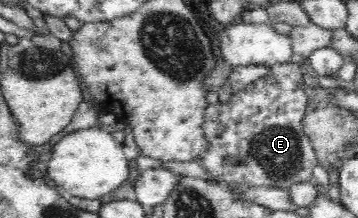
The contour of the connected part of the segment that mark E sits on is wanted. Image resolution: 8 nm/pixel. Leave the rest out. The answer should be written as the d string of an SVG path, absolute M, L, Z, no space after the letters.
M293 62L274 65L268 69L268 75L266 75L266 77L260 77L260 79L253 81L244 89L238 91L232 90L230 100L227 103L217 102L208 104L204 108L205 118L203 123L203 134L209 144L208 147L193 160L199 163L215 181L227 183L227 185L231 185L231 187L275 187L276 189L288 190L294 183L309 181L310 177L312 177L312 170L318 163L313 145L303 130L303 119L305 111L307 110L307 102L309 101L308 96L306 96L306 93L302 90L302 84L305 84L302 80L304 72L306 71L302 66Z

